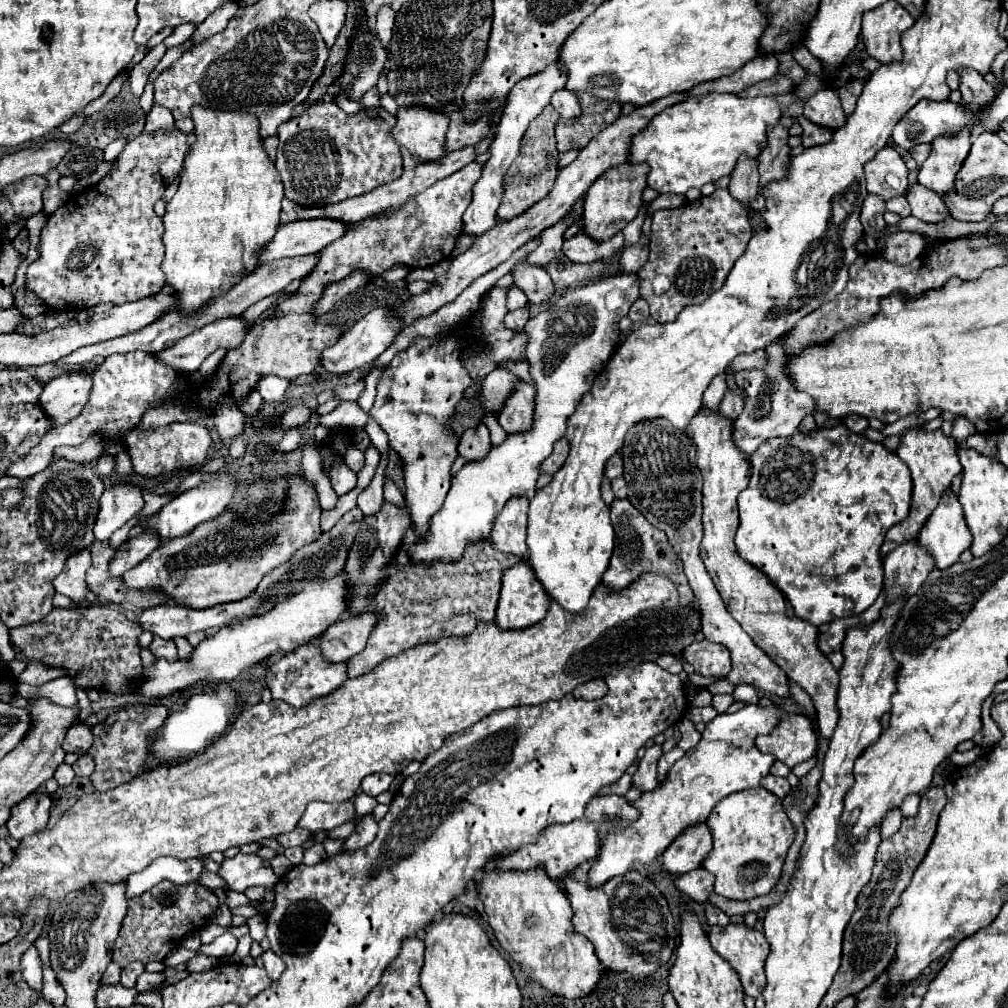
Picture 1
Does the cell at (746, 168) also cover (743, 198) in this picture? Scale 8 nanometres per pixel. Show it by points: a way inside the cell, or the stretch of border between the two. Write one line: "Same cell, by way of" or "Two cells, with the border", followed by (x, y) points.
Same cell, by way of (743, 183)

